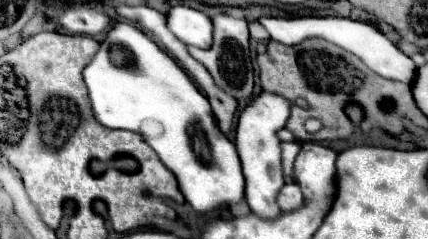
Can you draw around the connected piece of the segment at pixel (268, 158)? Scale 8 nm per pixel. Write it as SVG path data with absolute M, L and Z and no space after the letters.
M262 91L258 97L254 97L238 117L236 125L236 149L242 161L244 177L246 177L246 201L254 215L260 215L262 219L276 219L282 211L276 203L276 195L280 187L284 185L282 165L280 165L280 139L278 131L284 129L286 121L290 117L290 103L276 95Z

